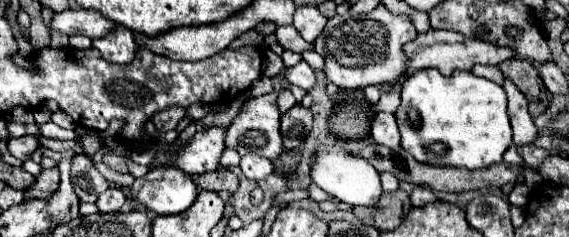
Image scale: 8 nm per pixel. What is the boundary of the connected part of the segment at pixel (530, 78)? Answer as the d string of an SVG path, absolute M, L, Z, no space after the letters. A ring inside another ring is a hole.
M510 58L510 60L500 62L498 68L526 96L528 110L530 110L532 116L536 116L536 114L540 114L540 112L546 110L548 100L550 100L550 94L546 92L544 84L542 84L542 80L538 76L538 70L534 68L534 62L520 60L520 58Z

